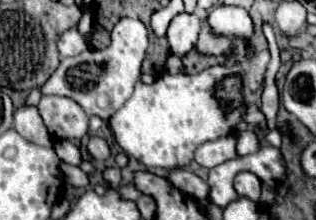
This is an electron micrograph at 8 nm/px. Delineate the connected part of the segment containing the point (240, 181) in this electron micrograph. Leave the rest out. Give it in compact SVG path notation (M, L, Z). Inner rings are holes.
M239 172L235 176L235 190L239 196L259 202L261 196L261 180L253 172Z

